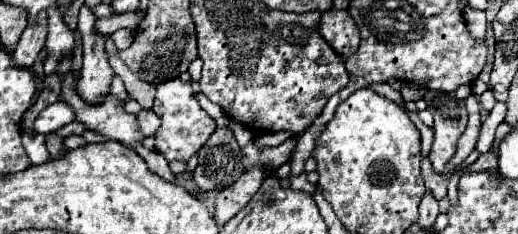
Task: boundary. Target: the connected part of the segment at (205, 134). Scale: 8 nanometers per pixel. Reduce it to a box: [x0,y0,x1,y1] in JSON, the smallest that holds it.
[152,79,216,161]

